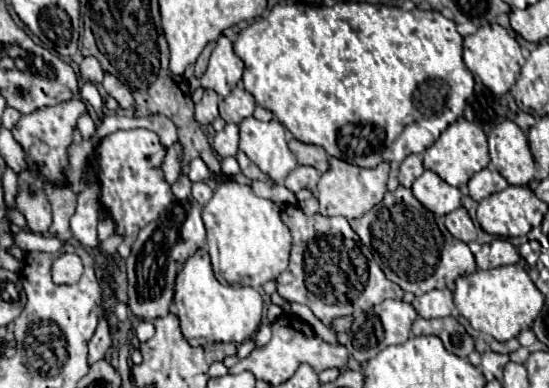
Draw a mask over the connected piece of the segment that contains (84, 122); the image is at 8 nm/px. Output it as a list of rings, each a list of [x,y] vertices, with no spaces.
[[[83,114],[78,120],[77,128],[82,136],[88,139],[95,132],[96,126],[89,114]]]

